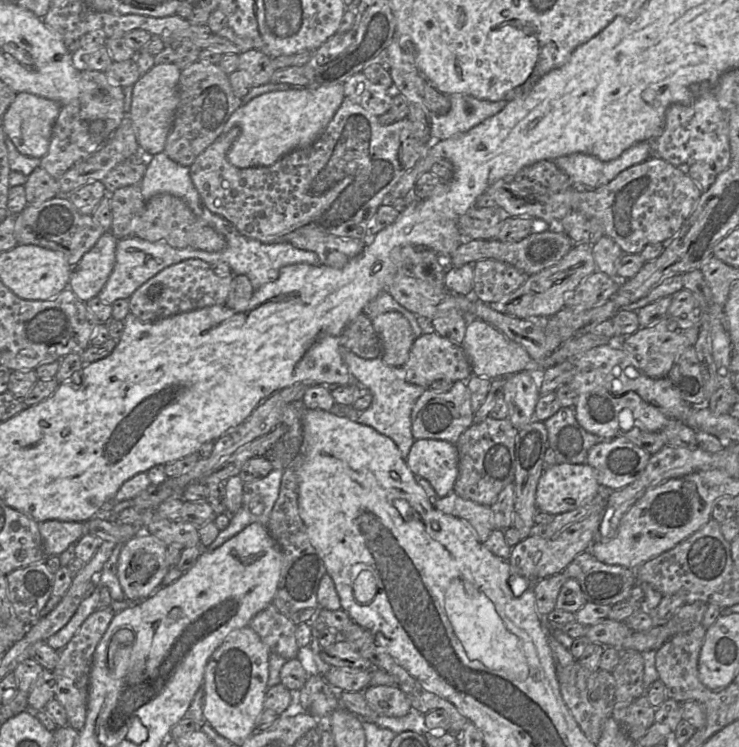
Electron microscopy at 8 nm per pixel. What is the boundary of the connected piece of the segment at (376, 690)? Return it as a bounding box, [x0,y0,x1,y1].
[362,686,411,717]

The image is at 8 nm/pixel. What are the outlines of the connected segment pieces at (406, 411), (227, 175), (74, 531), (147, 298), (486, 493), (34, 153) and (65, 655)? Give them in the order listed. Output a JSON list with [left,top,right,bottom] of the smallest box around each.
[[341,349,426,460],[190,97,424,244],[39,520,87,558],[128,259,233,322],[454,417,519,507],[2,93,62,159],[52,606,114,731]]

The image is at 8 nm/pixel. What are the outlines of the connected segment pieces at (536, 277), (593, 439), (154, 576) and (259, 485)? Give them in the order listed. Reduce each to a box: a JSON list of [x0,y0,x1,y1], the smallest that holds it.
[[487,244,596,319],[544,407,605,464],[117,531,170,602],[204,468,283,551]]

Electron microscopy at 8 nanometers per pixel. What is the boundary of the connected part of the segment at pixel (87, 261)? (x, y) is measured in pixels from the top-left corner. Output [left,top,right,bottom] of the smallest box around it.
[68,231,117,302]

